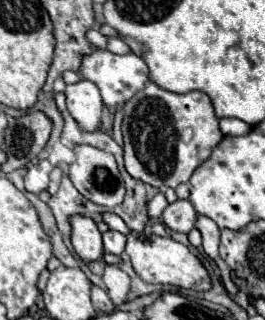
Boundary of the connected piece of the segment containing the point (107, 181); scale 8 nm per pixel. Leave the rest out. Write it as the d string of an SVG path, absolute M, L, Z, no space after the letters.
M88 144L74 146L74 154L76 160L68 172L74 188L94 204L118 206L126 190L114 156Z

